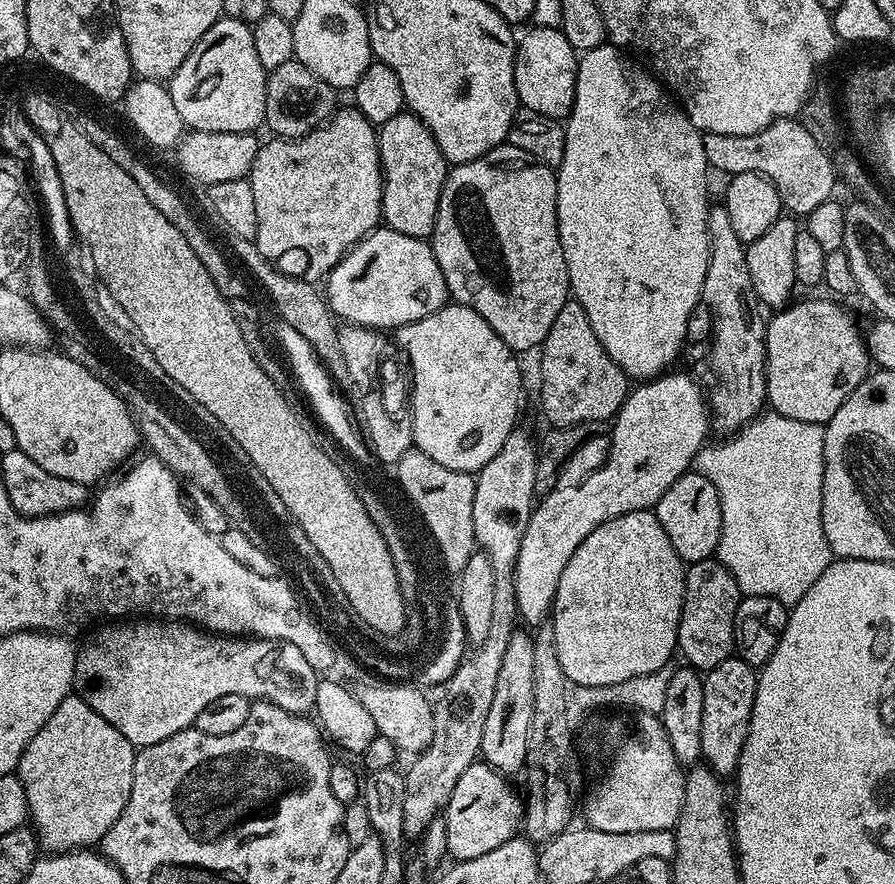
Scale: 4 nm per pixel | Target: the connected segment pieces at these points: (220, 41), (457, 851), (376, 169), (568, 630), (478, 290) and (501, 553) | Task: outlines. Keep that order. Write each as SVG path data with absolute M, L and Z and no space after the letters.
M221 18L202 34L198 46L178 66L166 87L170 98L174 98L174 107L183 118L189 129L198 132L250 132L255 133L256 127L264 124L266 110L266 82L268 73L264 71L262 62L258 62L258 54L254 50L254 34L247 23L236 19Z
M475 762L470 765L458 779L458 784L454 786L453 793L450 794L448 805L442 812L446 822L447 855L453 861L459 862L478 858L482 854L490 854L490 850L498 850L498 846L502 846L502 842L511 840L513 836L517 835L522 824L525 805L522 803L521 797L520 800L516 797L515 790L508 784L511 783L505 777L483 762Z
M354 106L341 107L327 124L305 136L272 138L269 144L261 143L250 179L258 213L256 249L287 276L298 276L309 282L323 281L353 244L381 227L384 171L380 165L378 128Z
M655 511L622 514L610 522L602 522L602 526L598 526L598 530L590 533L586 542L582 542L582 546L578 546L578 550L574 550L574 558L570 558L570 562L566 562L566 570L562 570L562 574L558 578L556 597L550 613L550 623L554 630L554 646L558 650L558 662L562 665L562 674L566 674L569 684L614 686L614 682L626 682L626 678L638 678L642 674L650 674L662 665L669 663L673 659L672 652L674 656L677 651L676 635L684 605L685 571L686 565L674 550L674 546L670 546L670 538L666 538L666 530L662 530Z
M503 143L500 147L490 150L486 155L479 156L477 160L471 160L465 164L457 164L448 173L448 180L444 183L444 189L440 195L440 201L438 202L438 214L436 215L436 221L434 222L434 230L430 237L430 243L432 245L432 253L434 258L438 258L438 266L442 270L442 278L446 278L446 286L448 287L449 297L455 303L466 306L470 310L474 310L478 314L482 314L482 318L486 318L486 322L490 322L490 330L494 330L494 334L498 334L498 338L502 338L502 342L506 342L506 346L510 346L512 351L517 354L523 354L531 350L539 349L543 344L546 334L550 334L550 326L554 322L554 318L558 318L558 310L562 310L562 306L568 299L570 299L570 289L568 286L568 271L566 270L566 258L562 254L562 242L560 241L560 235L558 234L558 214L556 213L556 173L553 169L548 168L542 162L538 162L530 154L526 154L526 150L518 150L513 144Z
M517 426L512 429L506 442L502 442L502 450L498 450L498 454L494 454L494 458L490 458L490 462L486 462L486 466L482 466L474 476L474 534L479 551L487 554L494 566L496 587L500 590L512 587L512 574L516 571L522 534L526 534L526 526L537 499L534 490L537 451L537 441L532 441L531 434L523 426Z

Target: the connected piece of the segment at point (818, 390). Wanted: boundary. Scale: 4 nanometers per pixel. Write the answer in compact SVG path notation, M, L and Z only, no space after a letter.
M827 299L789 303L773 315L776 316L773 320L771 317L767 321L766 330L766 390L771 411L786 418L798 418L798 422L814 422L821 426L838 414L838 406L842 406L852 391L870 376L870 357L862 328L860 332L851 314L840 305L843 303Z

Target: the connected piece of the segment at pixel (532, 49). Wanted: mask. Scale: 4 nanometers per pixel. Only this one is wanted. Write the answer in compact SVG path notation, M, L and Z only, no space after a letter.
M530 28L525 36L519 37L516 49L514 86L518 90L520 107L546 114L546 118L563 121L572 113L574 106L578 53L559 28Z

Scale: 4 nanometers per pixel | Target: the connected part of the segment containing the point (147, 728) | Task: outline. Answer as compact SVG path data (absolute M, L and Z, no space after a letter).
M160 618L108 622L100 627L91 633L93 636L84 645L79 645L74 688L90 707L98 710L98 714L102 714L102 718L106 718L106 722L117 728L137 749L162 742L162 738L170 738L170 734L193 727L198 714L202 714L210 702L223 698L225 694L242 694L253 702L269 700L274 706L296 716L308 716L315 709L318 674L310 662L306 662L302 650L285 640L213 634L187 622L165 622Z

